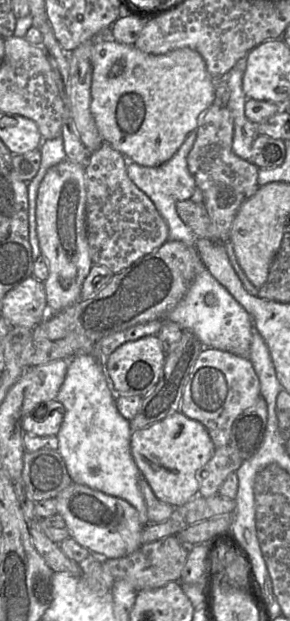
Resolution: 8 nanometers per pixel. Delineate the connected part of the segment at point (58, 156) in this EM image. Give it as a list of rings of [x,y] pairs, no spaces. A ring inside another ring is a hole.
[[[62,137],[43,140],[40,146],[40,152],[41,162],[39,169],[32,180],[27,183],[29,242],[31,245],[32,257],[34,261],[42,254],[37,236],[36,225],[36,200],[38,189],[48,169],[67,159]]]

